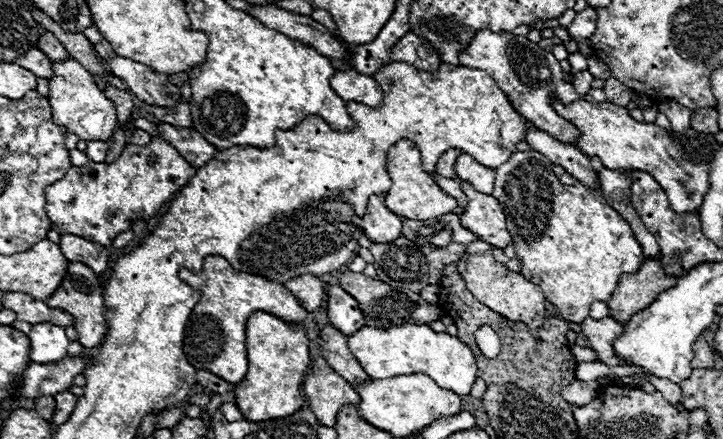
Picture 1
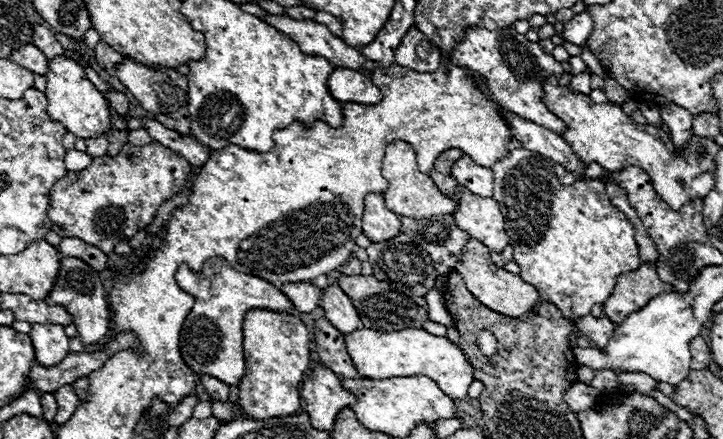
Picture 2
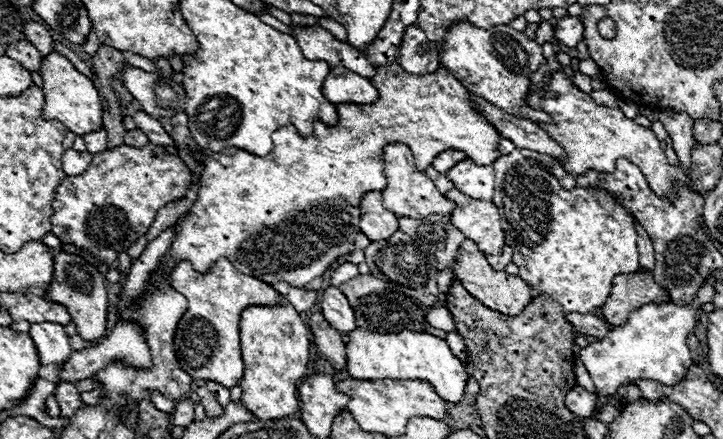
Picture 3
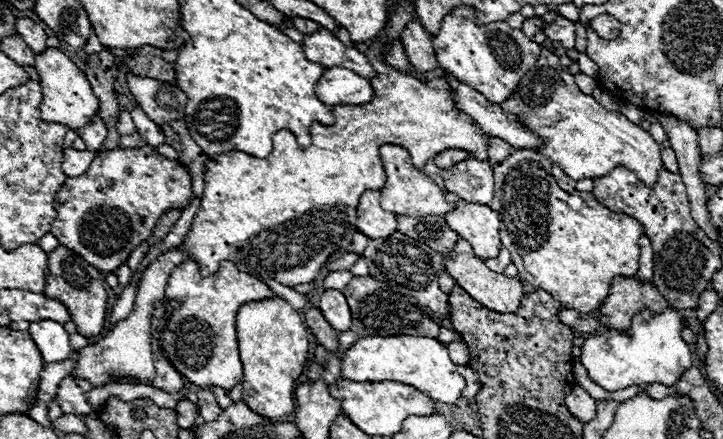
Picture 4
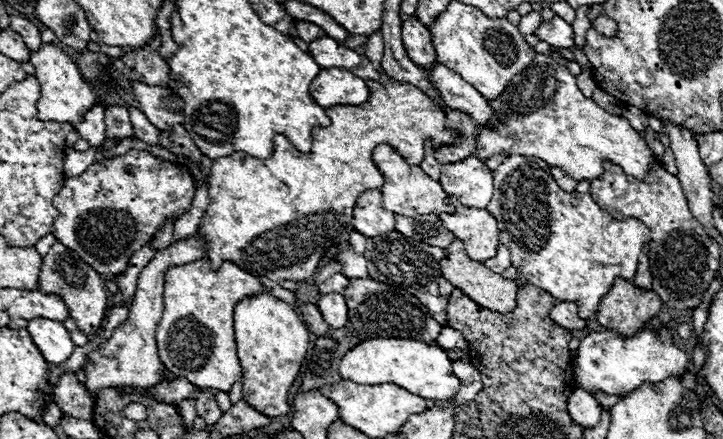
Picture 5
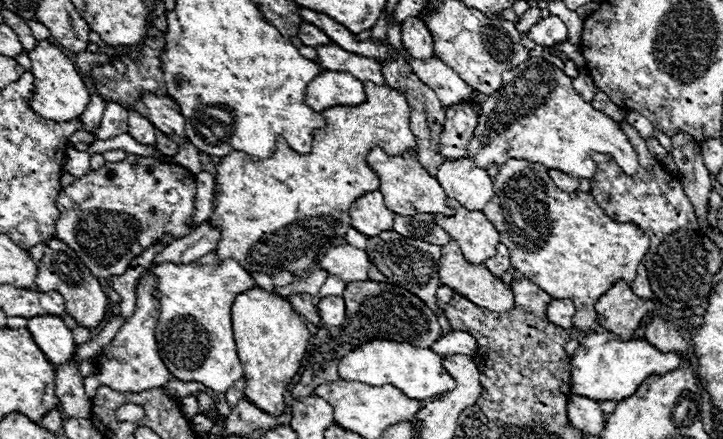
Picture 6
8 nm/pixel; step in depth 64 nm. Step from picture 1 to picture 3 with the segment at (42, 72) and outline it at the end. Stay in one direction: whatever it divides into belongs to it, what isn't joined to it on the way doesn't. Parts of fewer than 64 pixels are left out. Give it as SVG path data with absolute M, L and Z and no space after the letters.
M20 40L20 42L14 42L14 44L8 44L6 46L6 56L16 60L20 66L28 68L28 70L40 70L40 58L42 54L32 46L28 44L26 40Z

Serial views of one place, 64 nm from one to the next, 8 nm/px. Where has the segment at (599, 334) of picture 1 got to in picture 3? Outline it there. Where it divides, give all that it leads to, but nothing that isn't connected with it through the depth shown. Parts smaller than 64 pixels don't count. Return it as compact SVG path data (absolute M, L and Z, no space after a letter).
M570 312L566 314L566 320L570 324L574 324L574 330L580 332L580 334L588 334L588 336L596 336L596 338L604 338L608 334L608 324L594 316L594 314L580 314L580 312Z

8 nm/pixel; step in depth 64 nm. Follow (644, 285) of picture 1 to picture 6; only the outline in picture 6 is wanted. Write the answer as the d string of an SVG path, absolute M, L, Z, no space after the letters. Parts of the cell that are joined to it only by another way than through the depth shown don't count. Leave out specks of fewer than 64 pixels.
M618 280L604 296L600 296L600 300L594 304L596 314L600 316L600 326L606 328L612 334L618 334L622 340L630 340L632 334L636 332L636 328L640 326L640 322L644 320L646 314L652 312L652 302L642 302L628 284L624 284L622 280Z

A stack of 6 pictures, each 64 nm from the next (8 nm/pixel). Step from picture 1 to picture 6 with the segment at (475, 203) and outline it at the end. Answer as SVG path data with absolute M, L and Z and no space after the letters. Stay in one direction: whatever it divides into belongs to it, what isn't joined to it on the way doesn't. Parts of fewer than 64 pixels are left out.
M448 198L448 206L456 210L454 216L434 216L434 222L448 232L452 240L460 244L464 258L472 264L482 264L492 258L498 246L498 230L494 224L478 210L466 210L452 198Z

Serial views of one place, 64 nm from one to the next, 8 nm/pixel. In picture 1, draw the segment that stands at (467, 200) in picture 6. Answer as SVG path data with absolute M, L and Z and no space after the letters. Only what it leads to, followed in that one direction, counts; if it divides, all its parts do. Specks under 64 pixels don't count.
M460 154L454 170L456 170L456 176L462 182L470 182L474 190L488 194L488 196L492 194L492 190L494 190L494 170L478 164L470 154Z

